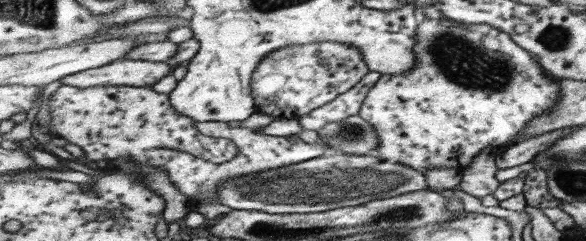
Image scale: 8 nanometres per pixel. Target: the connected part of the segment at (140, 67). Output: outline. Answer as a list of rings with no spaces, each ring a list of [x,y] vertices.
[[[121,60],[108,66],[83,71],[61,80],[63,85],[78,86],[136,86],[151,87],[172,74],[169,62]]]

